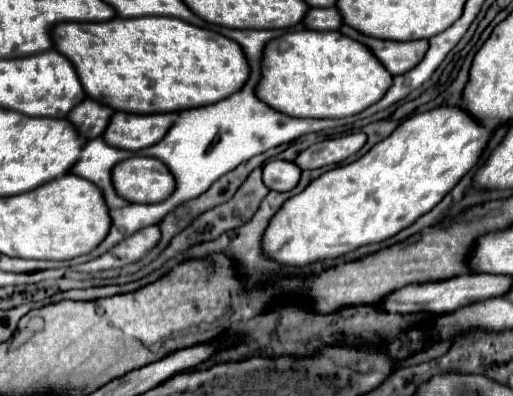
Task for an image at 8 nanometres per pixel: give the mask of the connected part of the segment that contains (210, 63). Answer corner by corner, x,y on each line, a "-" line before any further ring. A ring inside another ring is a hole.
163,16
113,18
95,24
63,22
53,28
53,40
55,50
73,62
87,96
133,114
181,112
215,104
241,90
251,68
231,38

